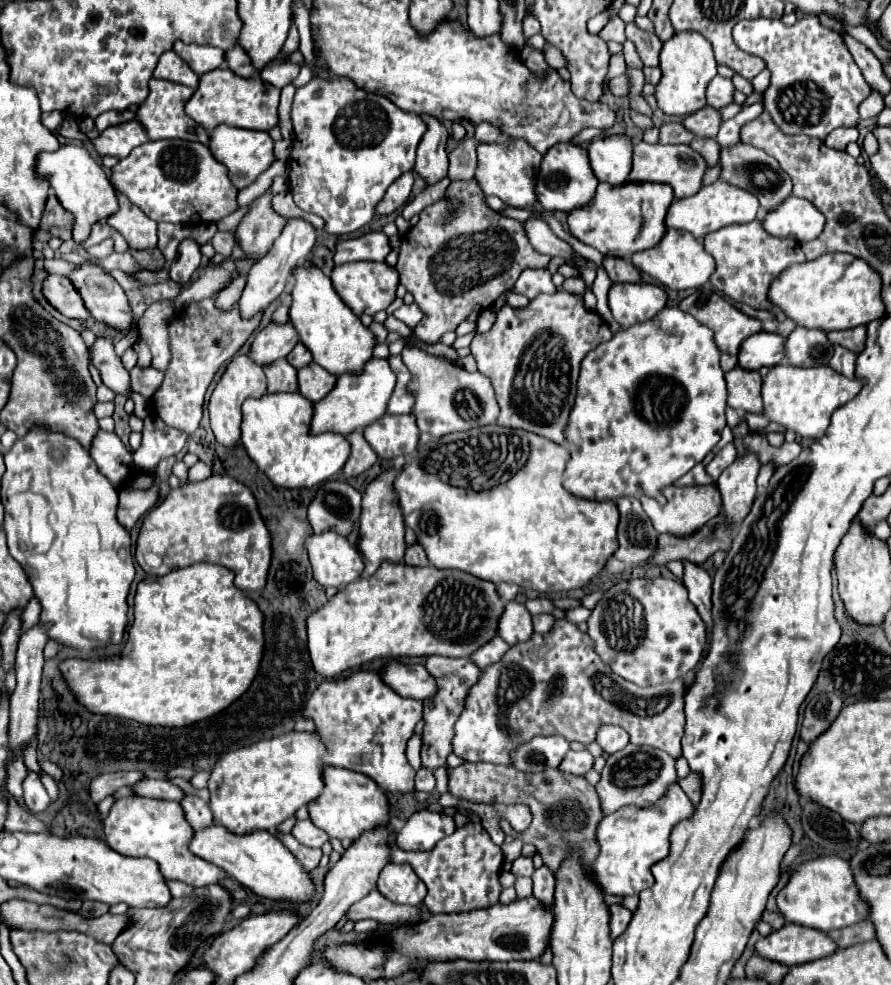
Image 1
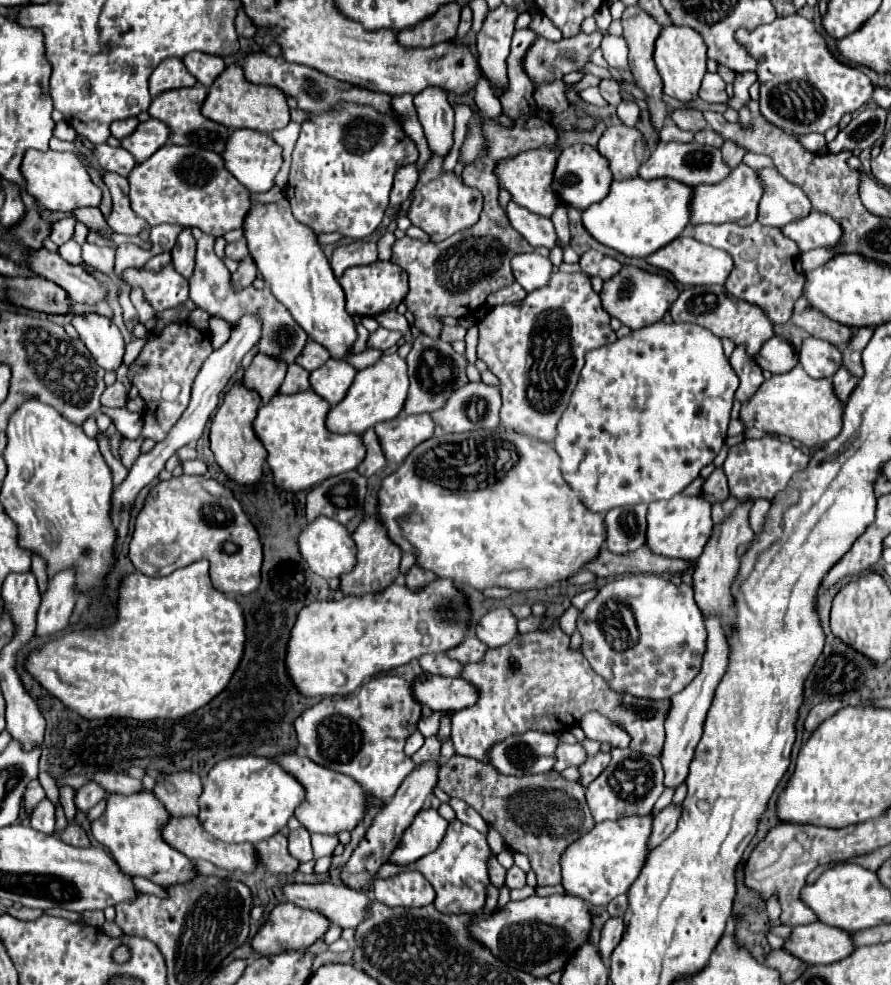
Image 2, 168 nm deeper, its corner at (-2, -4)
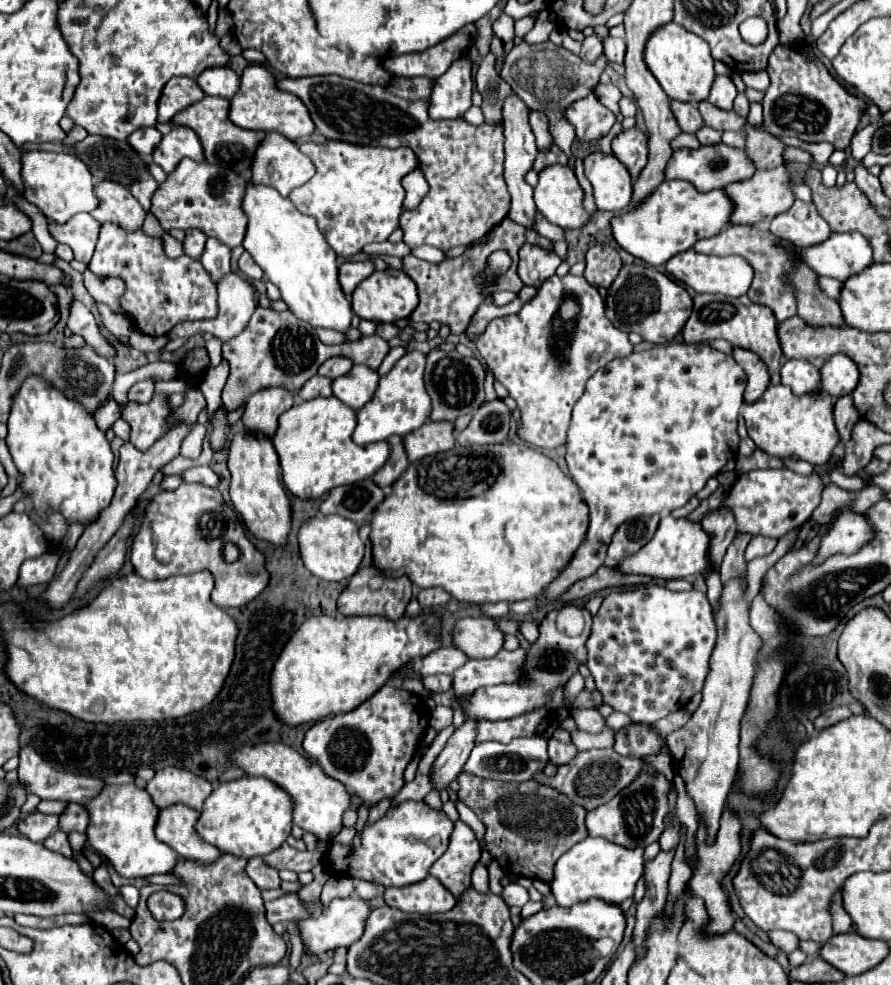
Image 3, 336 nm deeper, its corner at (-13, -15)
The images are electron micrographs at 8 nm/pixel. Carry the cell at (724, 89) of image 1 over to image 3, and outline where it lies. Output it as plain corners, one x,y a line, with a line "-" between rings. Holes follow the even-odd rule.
717,75
717,77
715,77
715,83
713,83
713,87
711,87
711,93
709,93
709,97
707,97
707,101
709,101
711,105
723,109
723,111
731,111
731,109
733,109
733,99
735,99
735,95
737,95
737,89
735,89
731,77
729,77
729,75
725,75
725,77
719,77
719,75

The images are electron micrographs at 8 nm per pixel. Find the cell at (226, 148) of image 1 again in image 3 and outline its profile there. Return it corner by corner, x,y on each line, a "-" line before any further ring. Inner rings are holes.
267,133
267,137
259,143
259,147
257,147
255,155
253,155
251,183
255,183
255,185
269,185
269,187
277,189
283,197
289,197
289,193
295,187
301,187
313,175
315,175
315,169
313,169
313,163
309,161
309,157
303,155
299,151
299,147
293,141
285,139
281,133

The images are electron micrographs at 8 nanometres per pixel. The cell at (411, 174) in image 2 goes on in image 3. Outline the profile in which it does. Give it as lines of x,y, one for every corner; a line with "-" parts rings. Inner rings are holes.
417,169
417,171
411,171
409,175
405,175
403,179
403,189
405,189
405,201
403,201
403,207
405,209
415,209
421,199
427,195
429,191
429,185
427,185
427,179
425,175

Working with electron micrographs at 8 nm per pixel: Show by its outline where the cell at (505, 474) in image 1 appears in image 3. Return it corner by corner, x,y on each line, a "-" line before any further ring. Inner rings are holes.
499,443
499,445
455,445
449,451
441,451
429,457
423,457
407,467
407,471
393,483
391,495
383,499
379,505
373,521
371,521
371,541
373,541
373,563
385,571
389,577
399,577
407,575
415,585
419,587
443,587
447,593
459,601
467,603
497,603
497,601
523,601
523,599
535,599
549,587
553,579
557,579
557,571
569,563
573,551
577,551
577,543
585,539
585,531
589,529
589,509
583,503
579,487
573,483
569,475
565,475
559,465
539,453
537,449
531,449
527,445
517,445
517,443

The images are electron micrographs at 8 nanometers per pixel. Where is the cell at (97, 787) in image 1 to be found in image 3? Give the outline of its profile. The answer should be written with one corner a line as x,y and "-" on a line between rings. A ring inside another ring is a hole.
69,803
65,813
59,817
59,829
69,833
69,831
79,831
85,833
89,825
89,811
85,805
79,803

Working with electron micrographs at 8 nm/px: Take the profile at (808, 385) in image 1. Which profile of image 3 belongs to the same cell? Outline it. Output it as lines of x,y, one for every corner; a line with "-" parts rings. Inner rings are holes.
769,385
759,401
747,405
743,411
747,433
755,445
775,457
791,457
793,453
799,459
805,459
813,465
825,465
839,445
839,433
833,419
833,399
825,393
793,395
785,385

